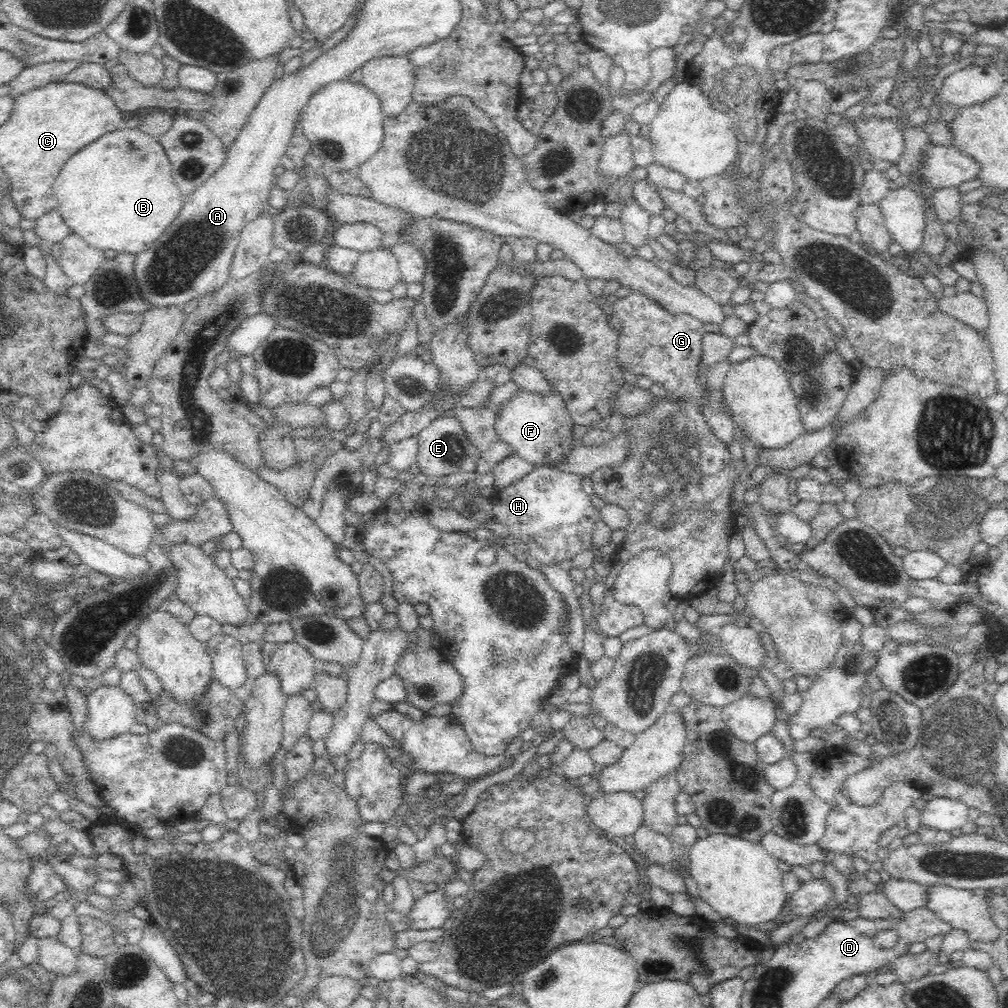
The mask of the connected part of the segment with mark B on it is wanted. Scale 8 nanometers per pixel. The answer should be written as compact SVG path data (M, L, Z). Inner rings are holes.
M122 126L114 132L98 137L92 144L76 152L54 182L53 191L57 198L58 212L70 233L78 234L91 248L114 251L116 254L136 256L150 248L156 238L170 226L178 216L184 196L178 192L172 176L171 164L159 139L140 129Z

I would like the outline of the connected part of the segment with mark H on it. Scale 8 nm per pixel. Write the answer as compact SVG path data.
M534 467L516 483L497 490L490 497L496 520L510 529L511 540L519 540L527 546L525 562L530 568L541 569L544 564L556 565L570 560L582 550L592 549L593 530L601 518L590 502L576 474L554 467Z

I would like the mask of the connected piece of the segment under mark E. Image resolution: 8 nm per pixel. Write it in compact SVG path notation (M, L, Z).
M438 415L431 423L419 432L418 454L416 464L420 467L420 473L433 478L440 478L447 474L457 472L475 472L479 459L478 449L468 440L468 435L462 429L458 417L454 415Z

